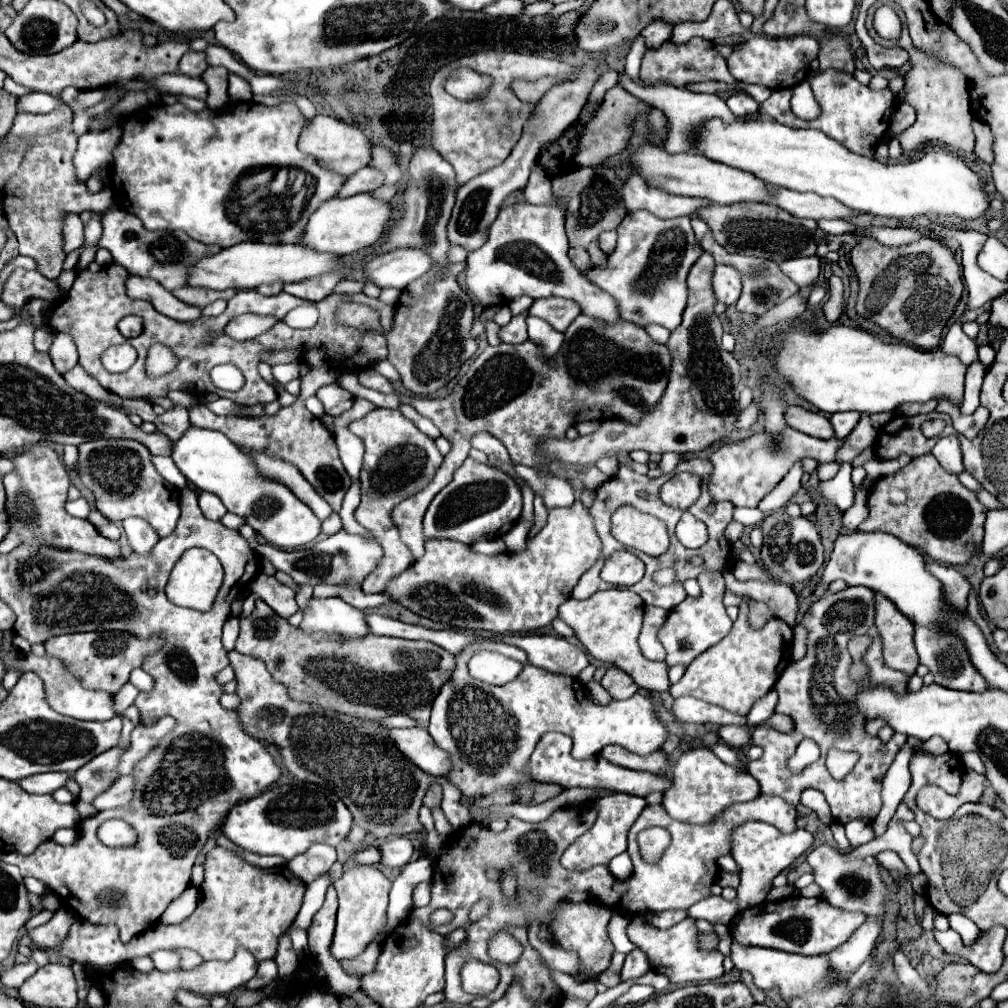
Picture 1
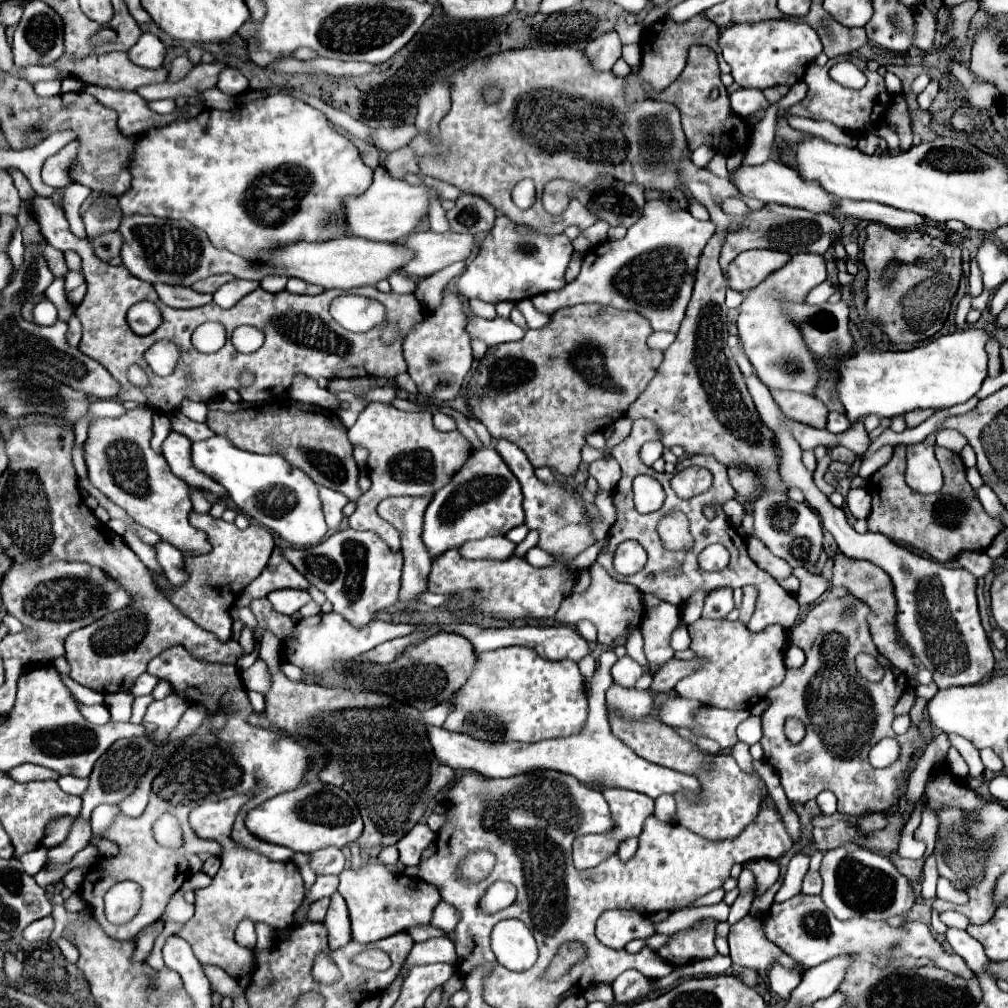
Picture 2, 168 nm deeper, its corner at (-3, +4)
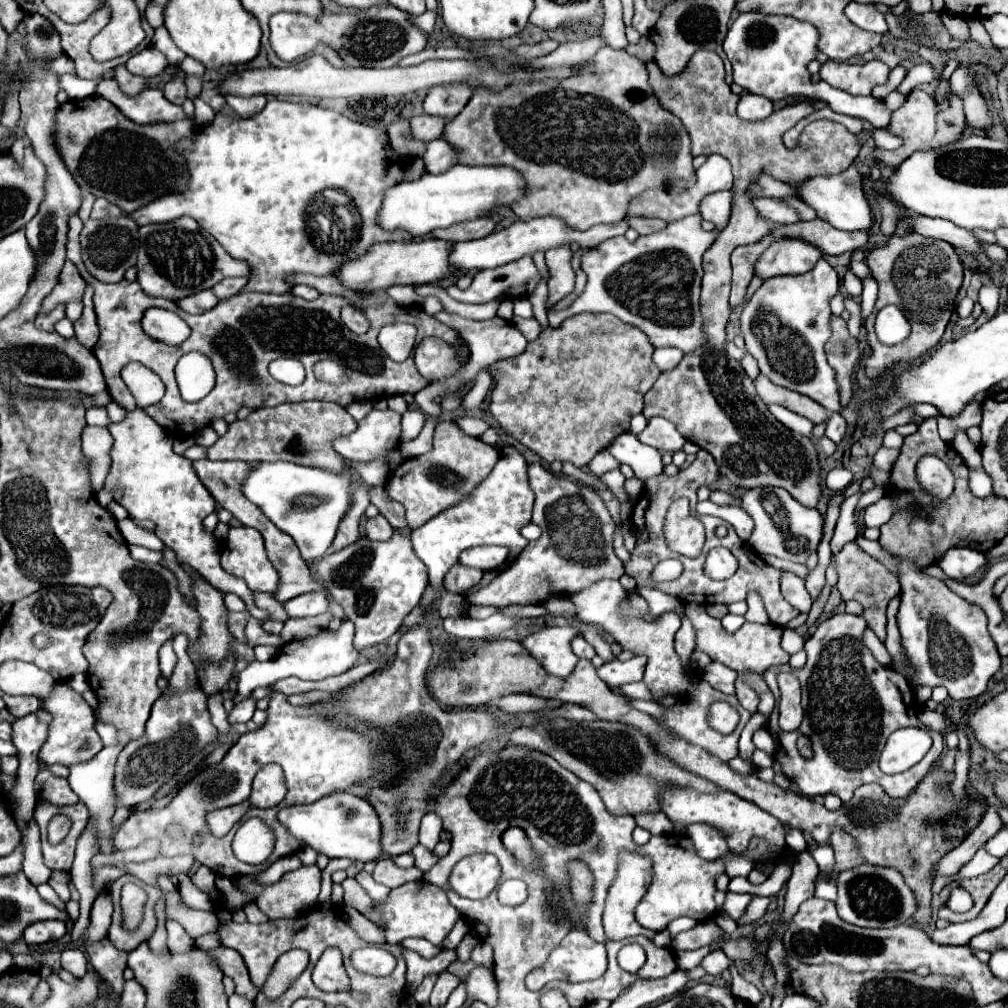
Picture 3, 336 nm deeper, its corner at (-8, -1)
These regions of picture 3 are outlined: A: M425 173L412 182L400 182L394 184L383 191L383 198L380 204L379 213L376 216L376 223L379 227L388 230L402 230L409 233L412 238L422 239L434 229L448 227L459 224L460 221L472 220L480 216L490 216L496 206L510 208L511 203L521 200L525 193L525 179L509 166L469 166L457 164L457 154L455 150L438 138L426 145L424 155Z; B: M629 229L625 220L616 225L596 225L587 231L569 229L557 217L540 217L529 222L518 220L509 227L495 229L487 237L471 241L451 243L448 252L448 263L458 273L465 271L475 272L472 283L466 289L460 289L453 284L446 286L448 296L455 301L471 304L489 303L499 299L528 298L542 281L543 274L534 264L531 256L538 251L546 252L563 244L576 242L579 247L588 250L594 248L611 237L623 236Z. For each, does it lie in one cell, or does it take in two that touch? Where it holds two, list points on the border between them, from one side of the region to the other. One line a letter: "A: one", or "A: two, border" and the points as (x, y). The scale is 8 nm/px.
A: two, border (456, 164), (437, 173), (425, 172)
B: two, border (530, 256), (525, 254), (499, 266), (483, 268), (475, 272)

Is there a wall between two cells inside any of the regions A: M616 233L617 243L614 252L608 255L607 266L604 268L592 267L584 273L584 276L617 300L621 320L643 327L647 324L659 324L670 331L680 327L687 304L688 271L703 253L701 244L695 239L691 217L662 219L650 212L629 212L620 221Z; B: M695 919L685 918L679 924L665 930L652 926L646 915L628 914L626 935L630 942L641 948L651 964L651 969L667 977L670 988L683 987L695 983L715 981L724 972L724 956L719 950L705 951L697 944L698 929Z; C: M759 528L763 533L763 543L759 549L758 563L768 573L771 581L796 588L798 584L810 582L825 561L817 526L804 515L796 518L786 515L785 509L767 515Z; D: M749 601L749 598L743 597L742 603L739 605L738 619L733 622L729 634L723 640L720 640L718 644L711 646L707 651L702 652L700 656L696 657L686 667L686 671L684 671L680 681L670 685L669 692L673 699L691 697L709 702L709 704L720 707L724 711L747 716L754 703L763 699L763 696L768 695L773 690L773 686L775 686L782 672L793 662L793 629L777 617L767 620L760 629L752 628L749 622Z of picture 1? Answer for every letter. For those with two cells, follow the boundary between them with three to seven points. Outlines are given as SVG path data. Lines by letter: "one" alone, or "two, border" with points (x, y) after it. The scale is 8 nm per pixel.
A: one
B: one
C: one
D: one

